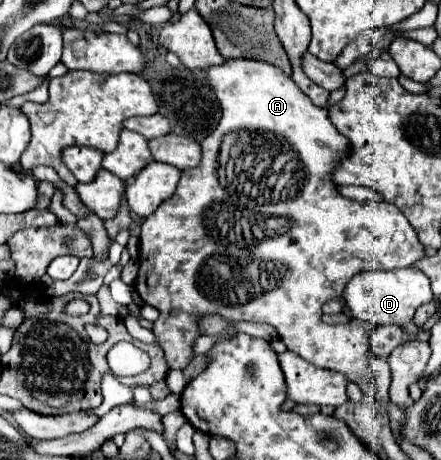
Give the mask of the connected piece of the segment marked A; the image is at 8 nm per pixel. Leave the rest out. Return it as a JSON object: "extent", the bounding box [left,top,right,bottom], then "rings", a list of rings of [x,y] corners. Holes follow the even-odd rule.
{"extent":[135,59,425,387],"rings":[[[231,59],[219,67],[209,67],[207,79],[215,89],[215,95],[223,109],[219,127],[201,143],[203,159],[199,167],[185,169],[181,173],[175,195],[163,201],[159,209],[143,221],[139,237],[139,275],[135,287],[139,297],[159,311],[159,319],[153,323],[153,333],[165,353],[167,367],[185,369],[195,357],[193,343],[201,335],[199,321],[205,315],[219,315],[229,323],[267,323],[277,329],[279,339],[283,339],[287,349],[297,353],[305,361],[323,369],[339,371],[349,381],[361,383],[363,387],[371,385],[371,381],[377,379],[375,371],[369,367],[369,335],[373,333],[373,325],[369,327],[369,323],[361,320],[358,323],[358,319],[350,320],[347,325],[325,325],[321,321],[321,305],[333,297],[341,297],[351,277],[365,269],[411,267],[415,261],[423,259],[425,253],[423,245],[417,239],[417,233],[409,223],[403,223],[399,229],[401,237],[397,239],[397,217],[405,215],[395,205],[353,201],[337,191],[331,175],[335,167],[347,157],[349,141],[329,121],[327,109],[315,107],[311,99],[281,69],[261,61]],[[235,209],[253,211],[255,219],[259,219],[259,225],[265,231],[265,237],[261,241],[255,241],[253,245],[241,245],[241,239],[233,229]],[[213,255],[237,257],[241,261],[275,261],[285,267],[285,273],[277,287],[251,297],[245,305],[241,305],[237,297],[229,297],[227,291],[231,291],[231,287],[223,287],[221,259],[213,259]]]}

